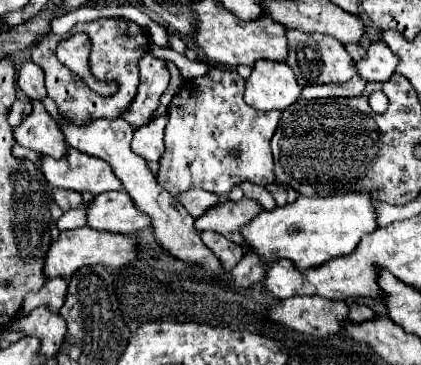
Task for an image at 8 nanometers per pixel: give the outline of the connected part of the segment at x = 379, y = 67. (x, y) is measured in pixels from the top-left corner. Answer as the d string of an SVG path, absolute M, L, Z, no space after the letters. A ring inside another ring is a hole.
M373 43L367 49L367 55L361 61L355 61L357 73L365 81L389 81L389 77L395 73L399 65L399 57L385 45L385 43Z

